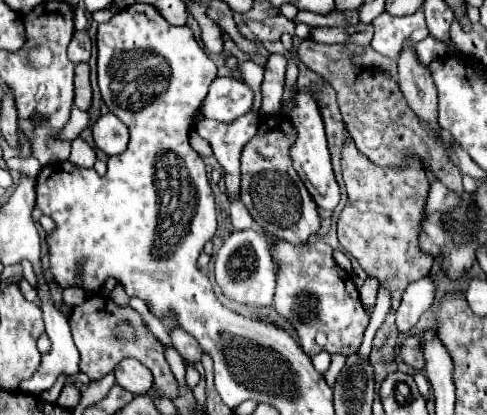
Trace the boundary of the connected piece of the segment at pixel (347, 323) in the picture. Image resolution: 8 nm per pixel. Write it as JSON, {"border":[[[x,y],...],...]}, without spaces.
{"border":[[[284,239],[272,243],[272,257],[278,265],[274,307],[290,321],[306,355],[326,351],[330,355],[352,355],[362,343],[370,317],[366,315],[358,289],[350,273],[340,269],[332,259],[332,247],[324,241],[292,245]]]}

